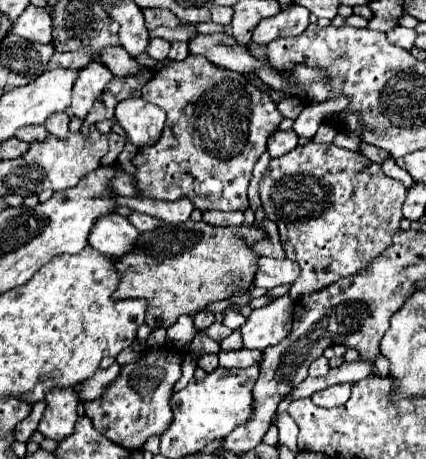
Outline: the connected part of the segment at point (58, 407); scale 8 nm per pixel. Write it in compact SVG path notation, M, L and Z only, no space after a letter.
M73 388L69 390L49 390L45 394L45 412L39 422L39 432L47 438L53 438L61 442L73 432L73 426L77 422L77 392Z

